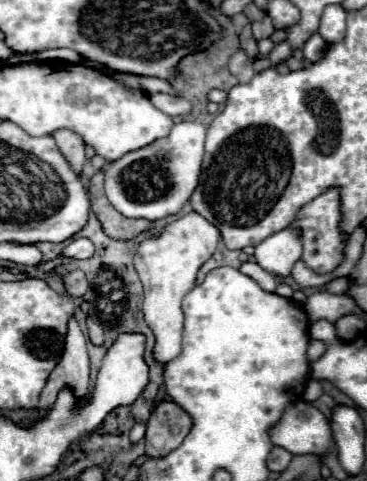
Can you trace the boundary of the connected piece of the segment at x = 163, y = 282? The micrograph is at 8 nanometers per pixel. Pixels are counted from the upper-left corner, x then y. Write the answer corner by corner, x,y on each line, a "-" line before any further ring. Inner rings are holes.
189,213
173,223
169,223
159,237
149,237
141,243
135,255
135,269
143,283
143,315
147,325
155,335
153,359
159,363
169,363
181,353
183,335
183,297
195,287
195,277
199,267
213,255
221,233
199,213

